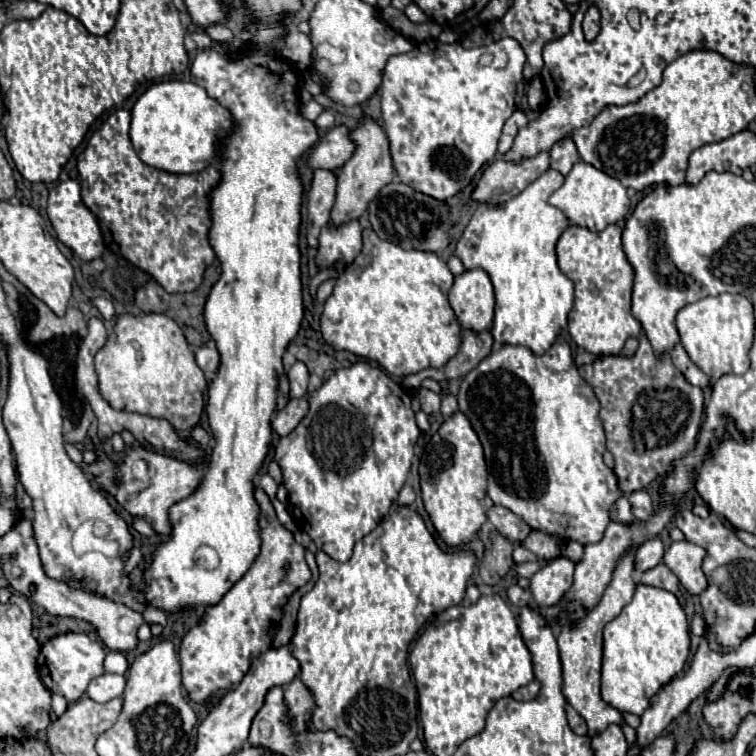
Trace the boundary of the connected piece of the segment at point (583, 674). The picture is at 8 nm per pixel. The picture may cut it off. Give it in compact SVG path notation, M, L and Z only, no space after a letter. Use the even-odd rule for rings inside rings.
M629 551L627 555L623 555L615 567L613 573L613 581L607 587L605 595L601 597L601 601L595 605L593 611L577 611L573 613L573 623L575 625L567 625L561 629L559 637L557 637L557 645L559 645L559 659L561 659L561 671L563 671L563 695L567 699L567 703L585 719L587 723L587 735L593 737L597 733L601 733L607 725L611 723L619 723L623 727L623 731L627 731L627 743L629 746L637 743L637 733L633 727L629 727L627 723L623 723L623 715L621 711L617 711L615 707L611 707L609 703L605 703L599 695L599 679L601 679L601 653L603 653L603 625L609 623L611 619L615 619L621 609L625 607L625 603L629 603L629 599L633 597L635 591L635 581L631 577L633 571L633 551Z

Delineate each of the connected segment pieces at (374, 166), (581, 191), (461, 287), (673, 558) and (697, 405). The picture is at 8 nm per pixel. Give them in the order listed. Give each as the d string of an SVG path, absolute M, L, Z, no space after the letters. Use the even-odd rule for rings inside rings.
M369 117L363 119L363 123L351 131L351 139L357 143L357 149L355 149L353 157L337 171L337 199L331 209L333 225L341 225L347 221L359 219L365 213L369 201L381 191L381 187L391 183L391 177L393 177L389 139L387 139L385 131L373 119L369 119Z
M585 161L573 165L571 173L565 177L565 183L549 197L549 203L561 209L571 223L587 227L591 231L603 231L607 225L623 221L629 213L629 197L625 187L603 171L589 167L589 163Z
M465 269L461 275L455 275L455 283L449 289L449 303L463 329L489 329L495 307L489 275L481 269Z
M673 541L665 551L665 565L679 577L679 583L689 595L701 595L707 587L705 573L701 569L705 549L689 541Z
M645 335L639 337L639 349L631 357L597 357L593 363L579 367L579 375L593 387L599 399L599 419L607 437L607 449L615 457L613 471L617 475L617 483L623 495L645 489L653 479L665 475L671 469L671 461L685 457L695 445L703 417L703 391L687 383L683 373L673 365L669 353L657 357Z

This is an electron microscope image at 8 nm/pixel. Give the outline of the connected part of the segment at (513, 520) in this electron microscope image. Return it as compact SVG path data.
M493 505L487 511L487 517L489 517L489 521L495 525L495 529L501 535L505 535L507 539L517 541L517 543L521 543L529 535L529 531L531 531L531 527L519 515L513 515L513 511L509 511L507 507Z

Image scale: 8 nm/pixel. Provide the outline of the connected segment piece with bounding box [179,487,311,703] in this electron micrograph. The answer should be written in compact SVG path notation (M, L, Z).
M255 487L255 501L259 505L257 521L261 535L261 551L255 563L217 605L203 609L203 621L189 629L179 647L183 687L189 699L197 703L203 703L219 689L233 689L241 683L251 661L271 649L271 625L281 619L289 595L311 579L303 547L277 521L269 497L259 487Z

